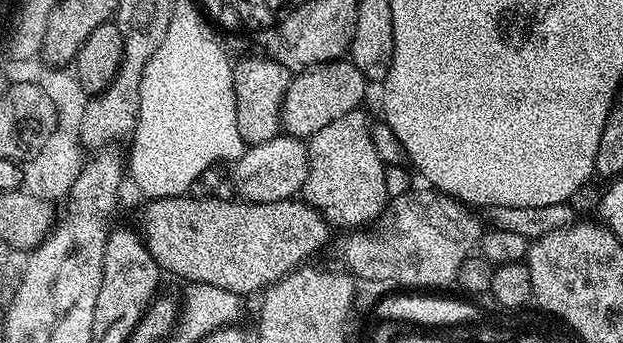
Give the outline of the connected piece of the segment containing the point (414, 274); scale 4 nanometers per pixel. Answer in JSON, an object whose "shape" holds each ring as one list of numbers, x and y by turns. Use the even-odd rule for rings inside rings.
{"shape":[[417,189,392,199,372,228,346,233,341,242,344,269,369,282,393,281,397,288,452,287,456,283,463,260,480,247,483,225,466,203,439,190]]}

